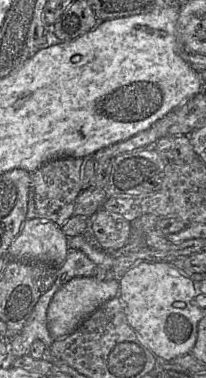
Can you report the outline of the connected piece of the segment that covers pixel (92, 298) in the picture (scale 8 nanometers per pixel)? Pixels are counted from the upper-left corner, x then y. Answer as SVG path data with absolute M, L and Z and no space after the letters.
M93 276L71 279L54 294L48 306L47 326L51 336L55 340L68 336L97 308L118 294L119 282L116 279L99 281Z

